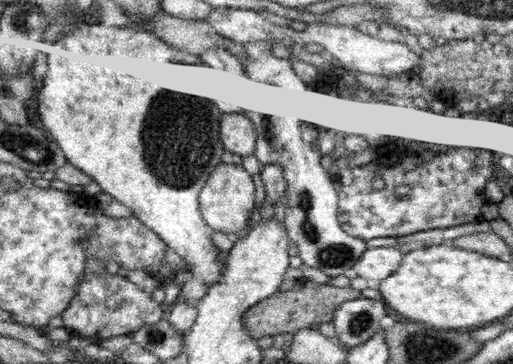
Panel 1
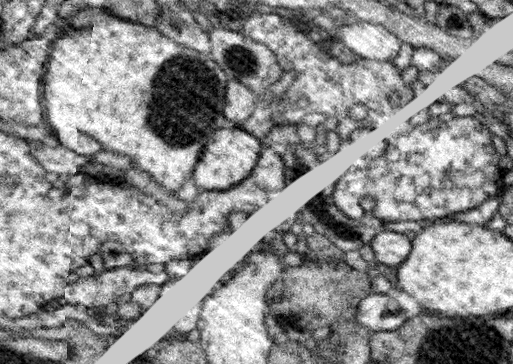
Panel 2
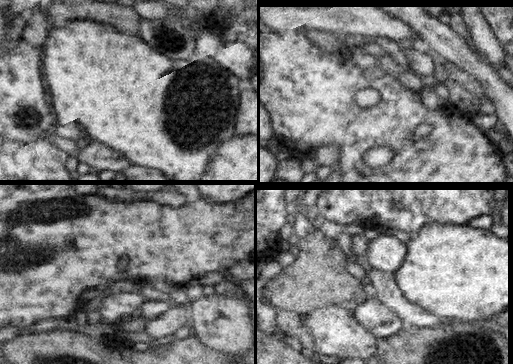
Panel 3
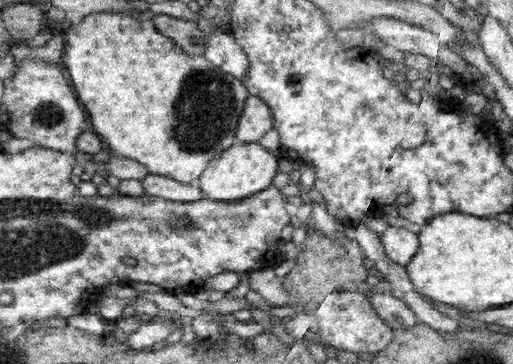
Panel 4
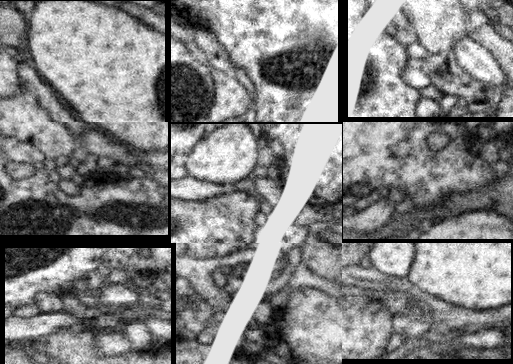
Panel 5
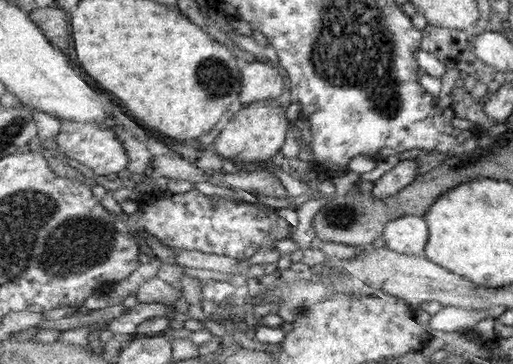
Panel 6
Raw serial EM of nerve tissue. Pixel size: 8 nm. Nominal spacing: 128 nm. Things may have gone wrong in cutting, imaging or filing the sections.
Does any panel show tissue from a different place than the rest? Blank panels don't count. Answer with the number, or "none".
none

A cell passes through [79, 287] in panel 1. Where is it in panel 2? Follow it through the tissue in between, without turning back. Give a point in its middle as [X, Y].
[98, 291]

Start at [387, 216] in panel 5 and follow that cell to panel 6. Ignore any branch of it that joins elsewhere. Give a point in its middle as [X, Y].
[402, 175]

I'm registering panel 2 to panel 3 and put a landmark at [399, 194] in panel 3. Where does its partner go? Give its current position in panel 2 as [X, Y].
[403, 186]

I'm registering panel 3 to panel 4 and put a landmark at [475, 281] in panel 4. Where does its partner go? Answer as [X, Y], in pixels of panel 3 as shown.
[466, 286]

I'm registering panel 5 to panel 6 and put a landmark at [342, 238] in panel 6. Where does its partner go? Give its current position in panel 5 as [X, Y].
[334, 261]

